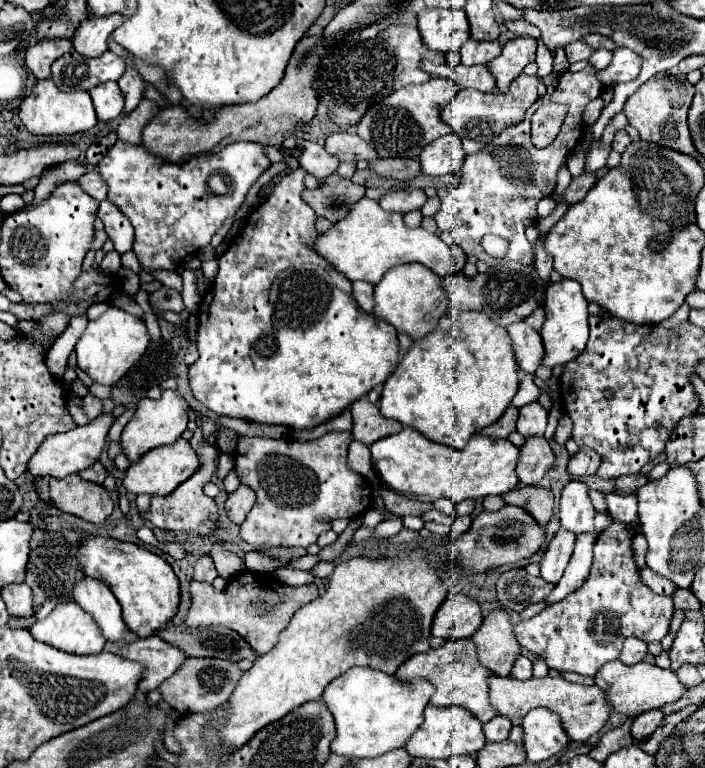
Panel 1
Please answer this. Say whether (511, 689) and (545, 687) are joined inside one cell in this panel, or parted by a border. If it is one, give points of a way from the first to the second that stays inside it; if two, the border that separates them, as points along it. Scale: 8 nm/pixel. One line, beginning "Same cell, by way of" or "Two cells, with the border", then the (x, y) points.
Same cell, by way of (528, 690)

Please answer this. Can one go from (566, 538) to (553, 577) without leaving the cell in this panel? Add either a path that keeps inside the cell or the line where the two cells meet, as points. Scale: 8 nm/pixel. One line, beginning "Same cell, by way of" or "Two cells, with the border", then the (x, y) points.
Same cell, by way of (556, 542), (551, 575)

